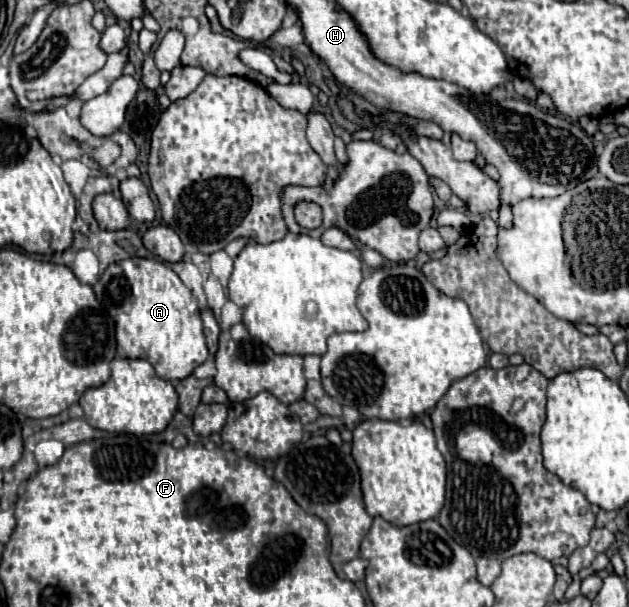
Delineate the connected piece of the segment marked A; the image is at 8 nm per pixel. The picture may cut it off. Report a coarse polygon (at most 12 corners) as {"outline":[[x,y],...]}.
{"outline":[[110,264],[94,292],[120,358],[164,380],[208,358],[198,300],[168,264]]}

